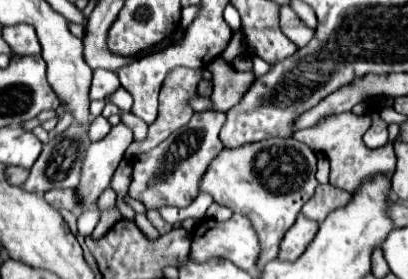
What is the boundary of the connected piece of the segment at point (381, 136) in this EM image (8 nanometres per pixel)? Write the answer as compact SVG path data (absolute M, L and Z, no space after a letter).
M379 112L373 114L373 126L363 134L363 142L369 148L379 148L387 142L387 124L379 118Z

